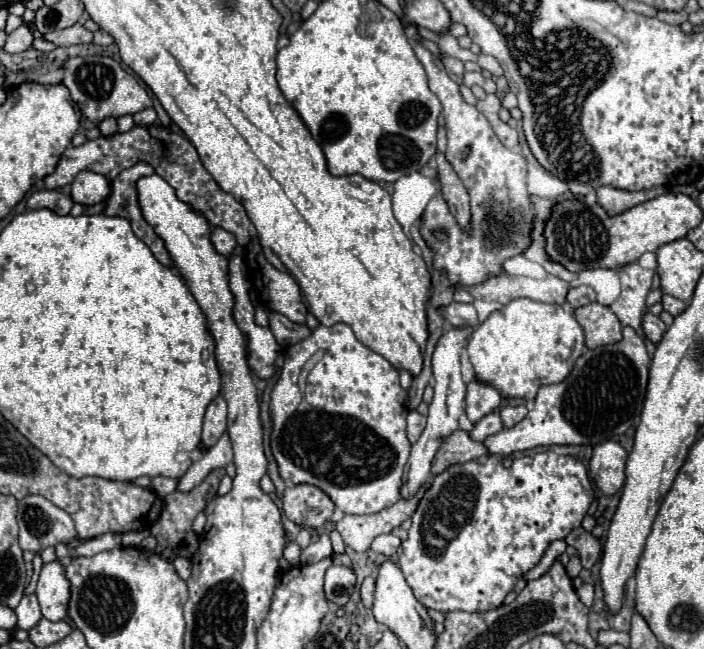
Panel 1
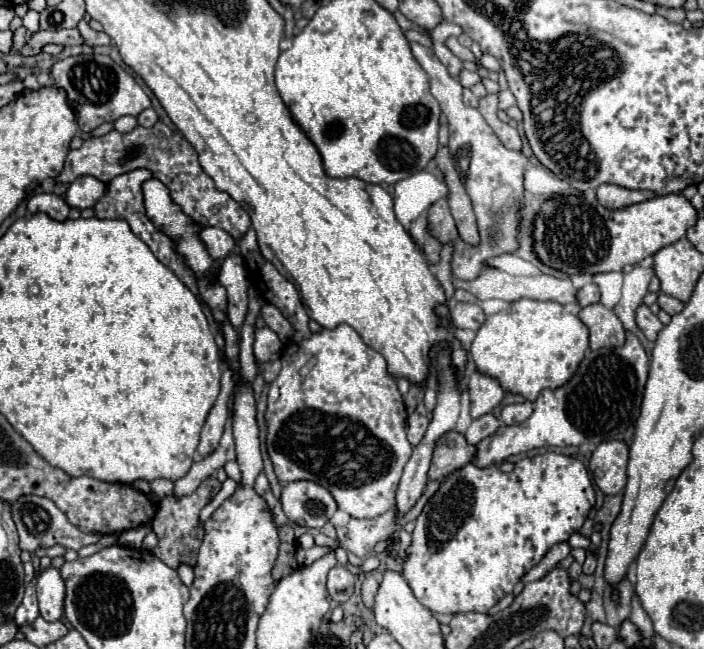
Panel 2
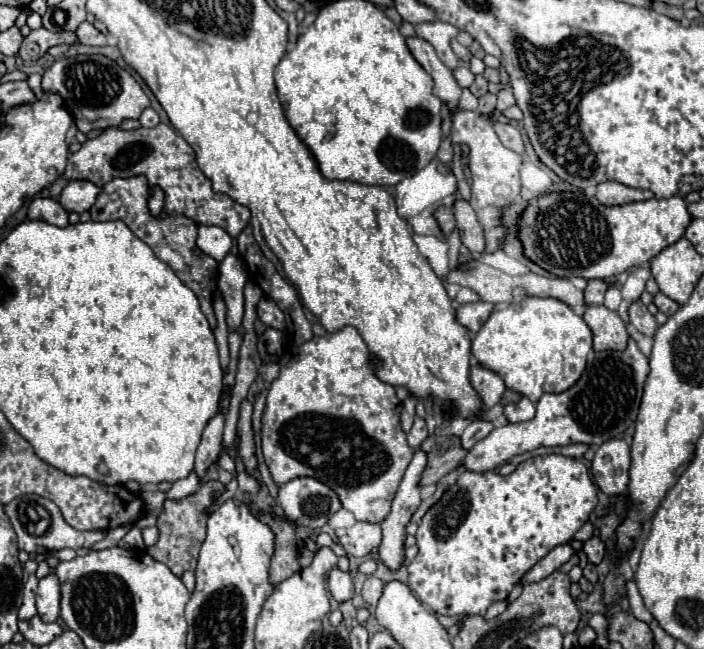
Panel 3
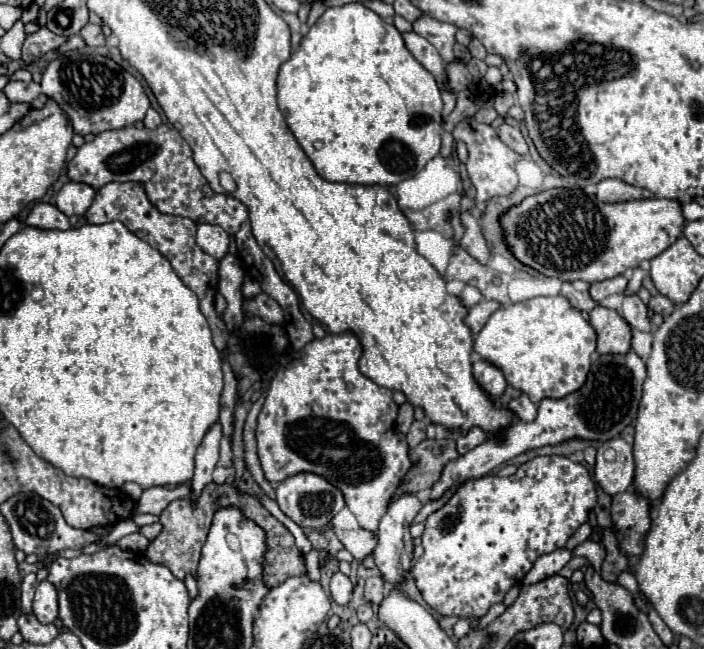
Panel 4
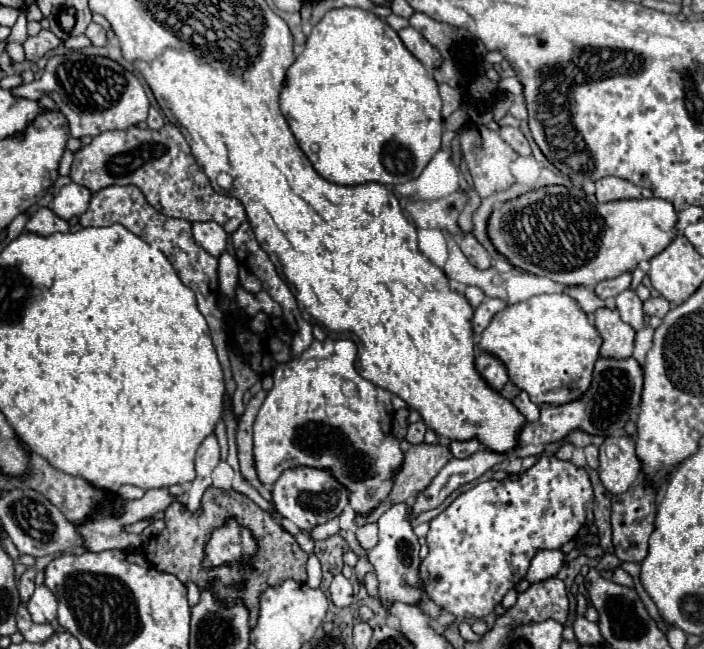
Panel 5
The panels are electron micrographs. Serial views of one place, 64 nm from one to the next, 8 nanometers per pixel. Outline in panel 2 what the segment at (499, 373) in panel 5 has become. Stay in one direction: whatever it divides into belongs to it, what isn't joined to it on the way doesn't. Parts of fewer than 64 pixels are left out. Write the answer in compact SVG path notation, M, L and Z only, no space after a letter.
M474 372L468 382L468 392L470 392L470 414L472 418L484 416L492 412L504 398L504 390L500 382L484 372Z

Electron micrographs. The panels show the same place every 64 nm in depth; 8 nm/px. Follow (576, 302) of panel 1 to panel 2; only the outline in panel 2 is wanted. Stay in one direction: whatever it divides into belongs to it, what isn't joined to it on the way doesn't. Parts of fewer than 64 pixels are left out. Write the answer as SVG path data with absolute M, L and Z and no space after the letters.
M586 284L578 290L578 304L580 306L590 306L600 300L600 288L596 284Z

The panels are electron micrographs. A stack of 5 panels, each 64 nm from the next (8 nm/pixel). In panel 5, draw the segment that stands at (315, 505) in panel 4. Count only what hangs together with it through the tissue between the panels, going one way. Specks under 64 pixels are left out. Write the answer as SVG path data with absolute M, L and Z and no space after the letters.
M296 466L282 472L282 476L272 486L272 504L276 512L294 522L300 530L314 528L316 524L324 524L336 518L348 506L348 488L342 486L330 470L312 468L312 466Z

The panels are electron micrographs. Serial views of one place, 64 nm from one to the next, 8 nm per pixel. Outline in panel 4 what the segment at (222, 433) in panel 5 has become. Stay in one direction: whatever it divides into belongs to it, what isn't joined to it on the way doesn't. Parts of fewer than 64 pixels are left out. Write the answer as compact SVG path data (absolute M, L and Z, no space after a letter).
M226 438L220 440L220 460L218 466L232 466L232 452L230 452L230 444Z

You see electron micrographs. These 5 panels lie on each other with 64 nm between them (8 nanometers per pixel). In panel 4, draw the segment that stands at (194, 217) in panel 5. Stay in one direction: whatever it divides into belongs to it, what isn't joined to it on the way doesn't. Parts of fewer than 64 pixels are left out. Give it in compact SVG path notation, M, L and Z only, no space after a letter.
M160 124L156 130L126 126L98 134L92 142L78 148L78 154L68 164L68 178L72 182L84 182L94 190L100 190L108 182L140 182L148 194L148 200L162 214L218 224L230 236L234 236L240 224L248 218L248 208L240 200L228 194L212 192L208 180L192 160L190 146L170 124Z

